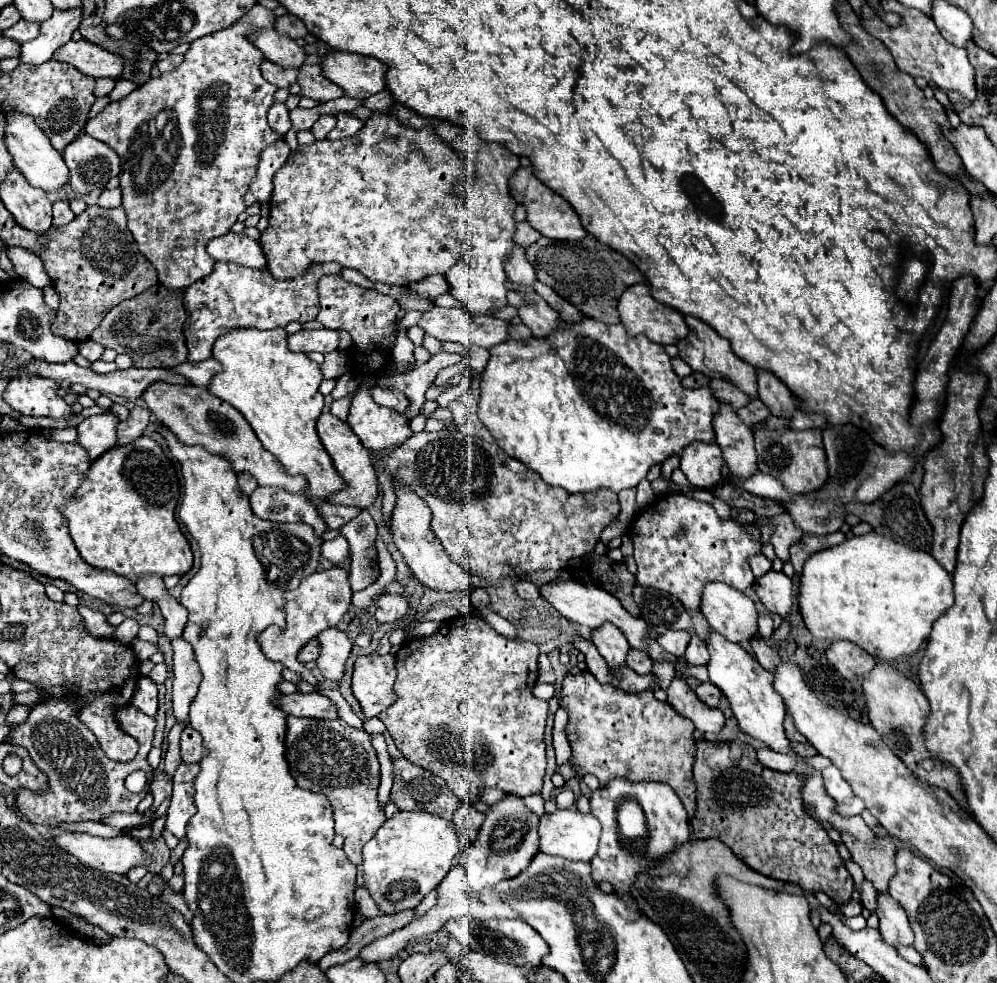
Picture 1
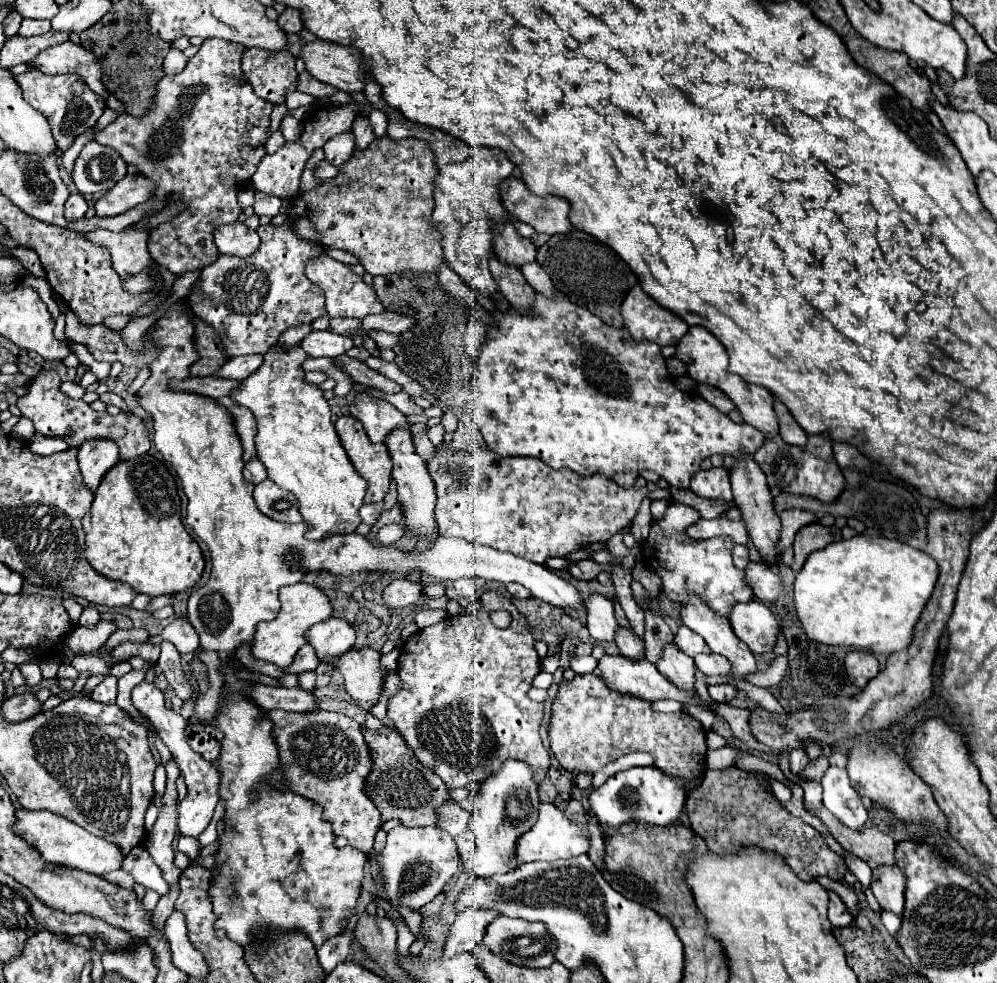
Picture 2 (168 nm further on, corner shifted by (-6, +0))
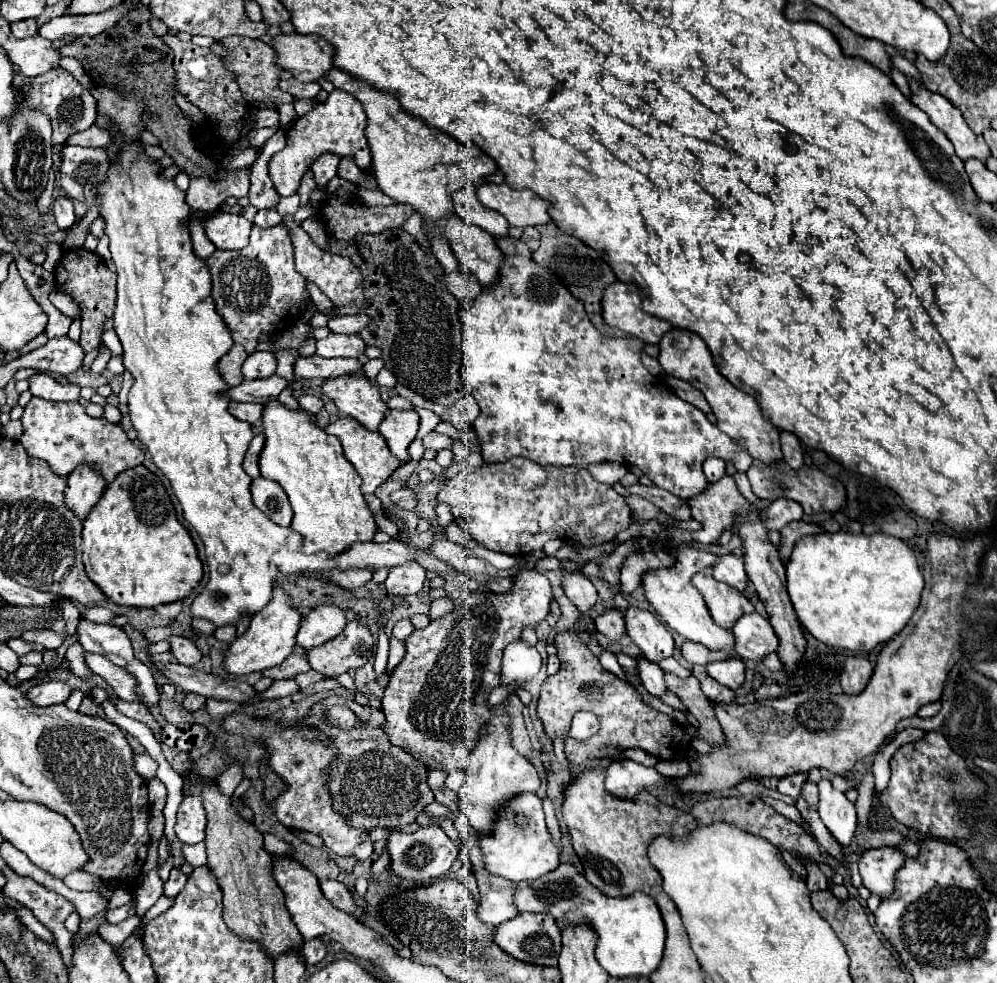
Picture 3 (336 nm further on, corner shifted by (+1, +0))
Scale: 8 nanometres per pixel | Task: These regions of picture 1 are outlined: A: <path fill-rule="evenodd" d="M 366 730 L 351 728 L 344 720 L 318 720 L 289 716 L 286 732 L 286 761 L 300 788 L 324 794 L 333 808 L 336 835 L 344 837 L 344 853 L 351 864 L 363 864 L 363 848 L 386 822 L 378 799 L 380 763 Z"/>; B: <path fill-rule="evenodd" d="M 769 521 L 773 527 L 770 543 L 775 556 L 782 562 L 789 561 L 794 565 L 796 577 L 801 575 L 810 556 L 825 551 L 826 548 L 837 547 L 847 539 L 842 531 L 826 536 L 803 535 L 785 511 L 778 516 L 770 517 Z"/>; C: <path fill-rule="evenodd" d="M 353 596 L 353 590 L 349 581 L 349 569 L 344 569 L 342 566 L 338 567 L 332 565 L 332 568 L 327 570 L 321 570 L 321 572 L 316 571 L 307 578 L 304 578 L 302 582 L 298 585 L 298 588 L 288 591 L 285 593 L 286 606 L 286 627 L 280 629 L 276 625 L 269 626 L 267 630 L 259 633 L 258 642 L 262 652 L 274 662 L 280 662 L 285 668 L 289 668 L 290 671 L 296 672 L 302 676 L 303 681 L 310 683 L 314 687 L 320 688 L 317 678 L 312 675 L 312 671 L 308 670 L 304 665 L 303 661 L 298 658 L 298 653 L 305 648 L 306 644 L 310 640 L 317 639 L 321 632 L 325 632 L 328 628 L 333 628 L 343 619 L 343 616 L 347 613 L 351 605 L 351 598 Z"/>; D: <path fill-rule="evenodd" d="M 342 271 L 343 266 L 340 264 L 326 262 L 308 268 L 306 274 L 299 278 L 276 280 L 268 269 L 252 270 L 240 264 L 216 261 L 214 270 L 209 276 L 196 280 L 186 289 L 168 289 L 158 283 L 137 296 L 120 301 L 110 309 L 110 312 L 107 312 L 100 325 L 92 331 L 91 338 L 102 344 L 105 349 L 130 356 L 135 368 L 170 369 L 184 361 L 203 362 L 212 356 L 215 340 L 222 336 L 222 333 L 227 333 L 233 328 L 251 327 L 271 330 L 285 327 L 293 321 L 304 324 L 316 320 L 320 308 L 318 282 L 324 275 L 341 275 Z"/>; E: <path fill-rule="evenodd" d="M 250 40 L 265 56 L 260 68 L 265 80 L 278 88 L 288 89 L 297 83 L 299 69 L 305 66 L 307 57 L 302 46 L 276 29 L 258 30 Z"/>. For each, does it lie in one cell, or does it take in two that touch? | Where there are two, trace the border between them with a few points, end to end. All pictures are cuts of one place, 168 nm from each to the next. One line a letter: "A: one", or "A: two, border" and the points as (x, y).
A: one
B: two, border (803, 535), (798, 542), (789, 548), (789, 560)
C: one
D: two, border (184, 289), (182, 302), (186, 314), (182, 324), (182, 333), (187, 360)
E: two, border (265, 59), (269, 59), (283, 67), (298, 69)

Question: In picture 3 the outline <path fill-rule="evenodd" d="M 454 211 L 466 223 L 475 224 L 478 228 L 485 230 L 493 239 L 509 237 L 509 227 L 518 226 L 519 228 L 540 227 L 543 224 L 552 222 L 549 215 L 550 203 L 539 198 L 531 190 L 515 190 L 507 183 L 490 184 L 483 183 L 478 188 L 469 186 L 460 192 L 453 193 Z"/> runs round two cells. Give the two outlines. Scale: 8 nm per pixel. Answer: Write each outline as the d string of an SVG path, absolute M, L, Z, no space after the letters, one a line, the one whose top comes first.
M483 183L476 188L476 196L483 206L495 212L499 212L501 216L507 219L507 222L509 222L509 225L512 227L518 226L524 229L527 228L527 226L540 227L543 226L543 224L550 224L550 222L552 222L548 212L550 203L539 198L539 196L531 190L515 190L507 183Z
M469 186L460 192L453 193L454 211L466 223L475 224L478 228L485 230L493 239L509 237L509 222L499 212L487 208L479 202L476 189Z

